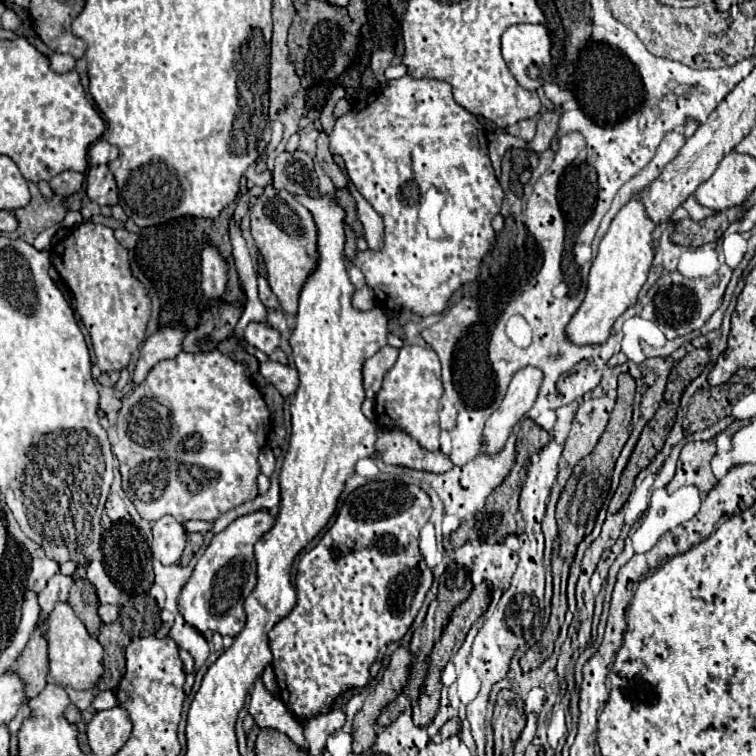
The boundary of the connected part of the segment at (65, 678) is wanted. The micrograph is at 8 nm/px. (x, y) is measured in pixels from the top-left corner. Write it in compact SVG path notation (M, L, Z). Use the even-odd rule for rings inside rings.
M58 603L50 615L48 629L48 659L50 675L62 687L72 687L76 691L86 691L98 683L104 673L102 665L102 645L90 637L84 623L76 617L68 603Z

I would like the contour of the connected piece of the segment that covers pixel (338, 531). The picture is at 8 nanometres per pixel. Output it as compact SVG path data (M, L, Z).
M374 481L374 483L368 483L368 485L358 487L354 493L348 495L348 499L342 503L342 509L336 515L334 525L326 531L326 535L320 539L320 543L314 549L310 549L308 553L304 553L300 557L298 573L296 573L298 603L290 611L290 615L284 617L280 623L276 623L274 629L268 633L270 651L274 655L272 669L274 669L276 681L280 685L280 699L284 701L284 705L294 713L294 717L300 723L304 723L304 721L308 721L312 717L318 717L322 713L328 713L330 707L332 707L332 703L334 703L334 699L340 693L344 693L348 689L354 689L354 687L364 687L370 681L370 667L378 659L380 651L388 643L396 641L396 639L402 639L406 635L406 631L410 629L410 625L412 625L414 617L418 615L418 611L420 611L420 607L424 603L424 597L426 597L426 593L428 593L428 589L432 585L432 571L424 563L424 559L420 555L420 549L418 549L418 533L428 523L430 513L432 513L430 497L418 485L406 485L402 481Z

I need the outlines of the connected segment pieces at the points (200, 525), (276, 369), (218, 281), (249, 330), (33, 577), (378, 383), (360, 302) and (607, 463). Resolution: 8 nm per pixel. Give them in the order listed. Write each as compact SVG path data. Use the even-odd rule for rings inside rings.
M190 520L183 524L187 533L199 532L204 534L206 531L212 529L212 523L207 523L200 520Z
M266 361L266 363L260 365L260 373L284 397L292 397L298 389L298 373L290 365L282 365L282 363L276 363L276 361Z
M216 247L202 251L202 291L208 299L220 299L226 287L226 261Z
M248 323L244 329L244 339L248 345L264 351L264 353L272 353L278 345L280 345L280 333L268 323Z
M38 547L38 549L34 551L34 557L32 557L32 571L30 571L30 575L28 575L26 589L40 593L40 591L44 589L46 581L48 581L52 575L58 573L58 567L60 567L60 565L58 565L56 561L48 559L48 557L44 555L44 551Z
M384 345L376 355L372 355L364 363L362 377L364 377L364 391L366 391L366 397L368 399L374 399L376 397L376 393L382 387L384 373L396 363L396 357L398 357L398 349L396 347L390 347L390 345Z
M366 285L362 289L358 289L354 295L352 295L352 305L358 309L358 311L368 311L372 307L372 289Z
M622 373L622 375L618 377L618 399L616 399L616 407L614 407L614 411L612 411L612 415L610 415L610 421L608 421L608 425L606 425L604 435L602 435L600 441L596 443L594 451L592 451L588 457L584 457L584 459L574 467L574 473L572 473L572 477L568 479L568 483L566 483L566 487L564 487L562 495L560 495L560 499L558 499L558 507L556 507L556 519L558 519L558 525L560 525L558 557L564 561L561 583L566 583L566 588L570 570L570 565L566 563L572 563L572 561L574 561L574 553L576 553L578 543L592 531L594 521L596 521L596 517L598 517L598 511L602 511L602 507L604 507L606 501L608 501L612 469L614 469L614 463L616 463L616 459L618 459L618 455L620 455L620 451L622 451L622 447L624 447L628 435L630 435L630 419L632 419L632 399L634 399L634 391L636 391L636 381L634 381L634 377L628 375L628 373Z

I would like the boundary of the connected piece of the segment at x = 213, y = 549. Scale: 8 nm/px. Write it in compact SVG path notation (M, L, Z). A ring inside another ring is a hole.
M254 511L250 515L238 517L232 521L224 531L216 533L204 551L204 555L198 559L192 577L182 587L182 593L178 597L178 607L182 617L200 633L214 631L220 635L236 637L244 623L244 599L252 593L256 585L256 561L254 561L254 543L274 525L274 517L268 511Z

